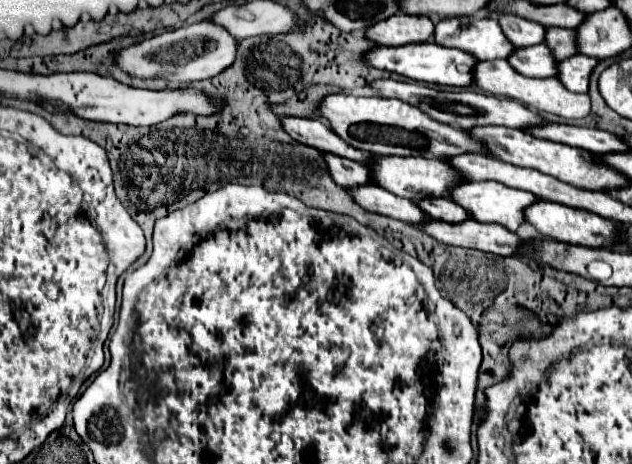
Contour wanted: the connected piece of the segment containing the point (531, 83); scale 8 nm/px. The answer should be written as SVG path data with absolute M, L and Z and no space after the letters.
M489 60L489 62L477 64L475 84L493 96L507 96L507 98L513 98L525 106L533 106L539 112L551 112L551 114L557 114L563 118L585 118L591 112L589 94L569 92L561 84L559 78L527 78L527 76L521 76L519 72L513 70L511 64L507 64L507 60Z

